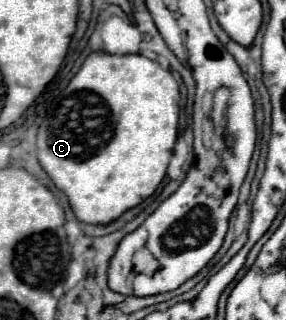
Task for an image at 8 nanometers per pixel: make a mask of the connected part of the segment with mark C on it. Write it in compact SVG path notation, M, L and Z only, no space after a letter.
M96 51L86 57L80 71L64 89L58 111L42 121L36 141L42 169L50 175L54 185L68 195L78 221L94 225L110 223L158 189L178 135L178 101L180 91L172 73L144 55L110 55Z

